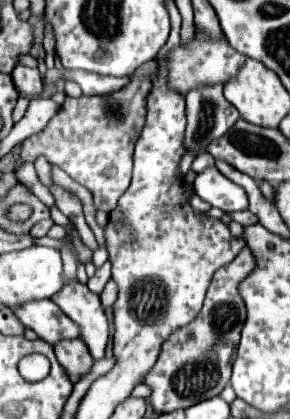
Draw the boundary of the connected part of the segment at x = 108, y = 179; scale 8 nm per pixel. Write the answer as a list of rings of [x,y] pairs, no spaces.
[[[150,62],[142,64],[128,86],[108,96],[66,96],[64,104],[46,124],[46,128],[22,142],[18,162],[34,162],[40,154],[44,154],[50,164],[58,164],[78,184],[92,192],[96,210],[112,212],[118,204],[118,198],[130,186],[132,150],[146,118],[146,98],[150,94],[152,72],[154,66],[150,66]]]

